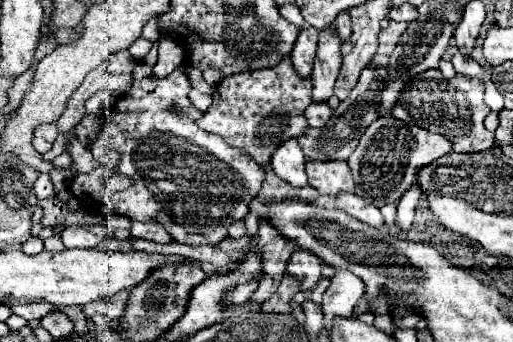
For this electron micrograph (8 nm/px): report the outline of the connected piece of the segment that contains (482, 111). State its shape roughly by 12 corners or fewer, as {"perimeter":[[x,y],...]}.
{"perimeter":[[425,70],[393,116],[483,152],[493,134],[481,80]]}

